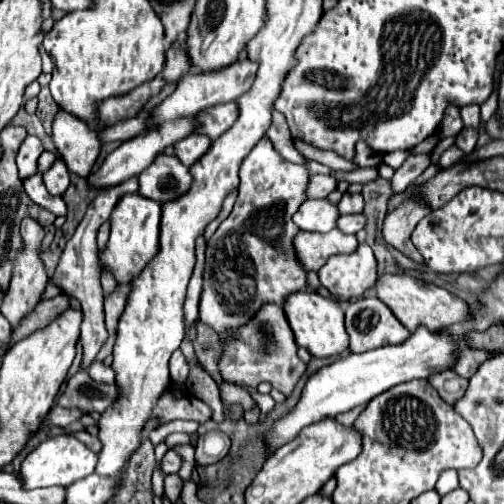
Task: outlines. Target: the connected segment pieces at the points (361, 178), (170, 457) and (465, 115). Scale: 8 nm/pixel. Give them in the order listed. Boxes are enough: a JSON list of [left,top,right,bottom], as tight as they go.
[[334,168,378,184],[162,450,182,474],[462,104,480,126]]

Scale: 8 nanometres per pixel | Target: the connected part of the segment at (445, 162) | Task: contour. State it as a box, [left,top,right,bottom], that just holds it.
[438,146,464,168]

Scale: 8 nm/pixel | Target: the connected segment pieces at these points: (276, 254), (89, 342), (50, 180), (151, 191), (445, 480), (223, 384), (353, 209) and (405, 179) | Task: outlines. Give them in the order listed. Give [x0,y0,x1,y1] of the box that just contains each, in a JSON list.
[[198,136,310,346],[50,176,138,370],[42,158,70,196],[140,154,190,204],[435,469,459,498],[220,380,256,410],[340,192,364,214],[392,152,432,192]]

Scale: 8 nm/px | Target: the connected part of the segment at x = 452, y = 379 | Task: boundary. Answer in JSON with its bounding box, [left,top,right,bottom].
[428,370,468,404]

